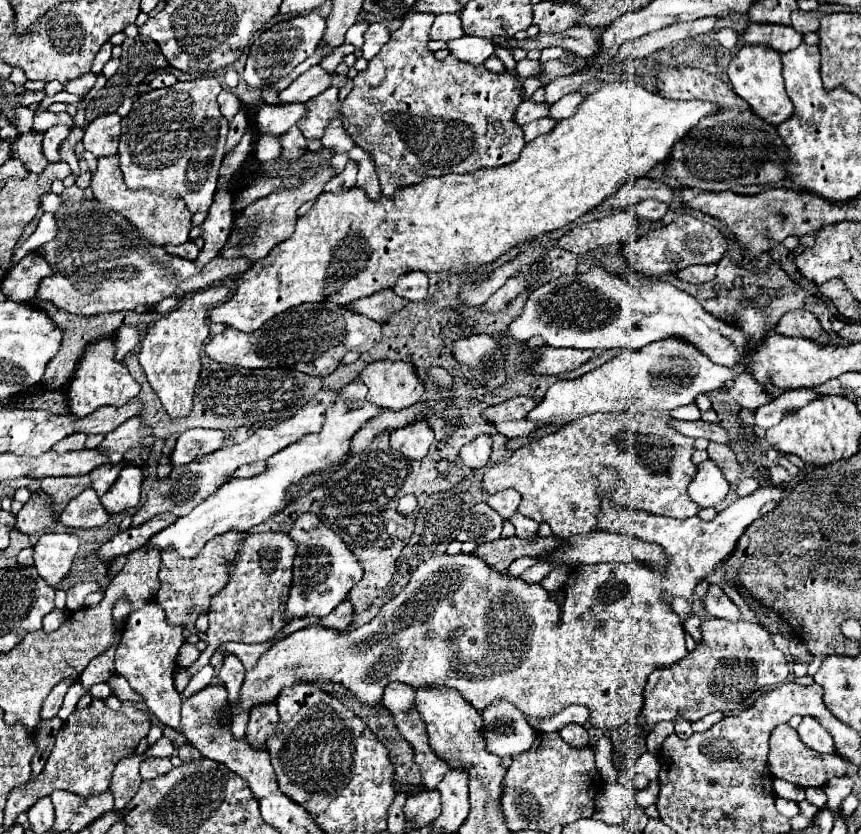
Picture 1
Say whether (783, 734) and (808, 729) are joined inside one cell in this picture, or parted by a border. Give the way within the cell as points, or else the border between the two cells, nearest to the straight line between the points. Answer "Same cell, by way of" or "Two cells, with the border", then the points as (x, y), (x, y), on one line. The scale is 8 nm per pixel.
Two cells, with the border (797, 729), (798, 735), (800, 735), (800, 739), (810, 749), (814, 749), (814, 751), (820, 752), (821, 754), (835, 752)

